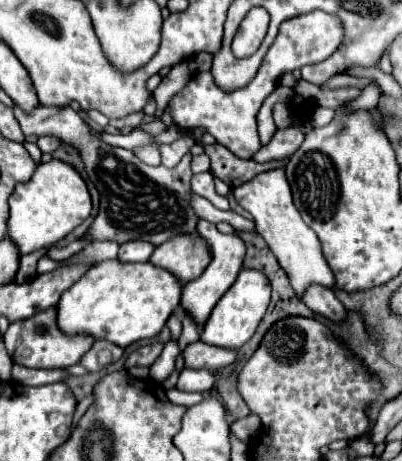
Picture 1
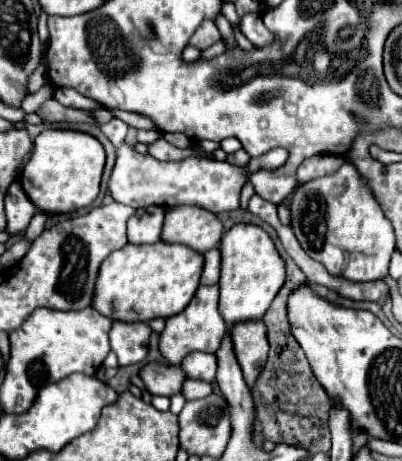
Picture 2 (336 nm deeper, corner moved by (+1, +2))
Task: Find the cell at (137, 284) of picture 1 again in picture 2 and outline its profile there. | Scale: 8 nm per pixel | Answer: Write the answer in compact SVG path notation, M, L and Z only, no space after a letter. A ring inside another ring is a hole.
M126 244L102 262L92 308L106 318L120 322L150 322L154 318L174 316L192 300L200 284L202 264L202 254L182 244Z

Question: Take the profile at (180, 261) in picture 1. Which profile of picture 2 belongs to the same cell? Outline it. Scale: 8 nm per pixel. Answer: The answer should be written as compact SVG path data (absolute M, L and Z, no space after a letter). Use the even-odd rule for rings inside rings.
M176 206L166 212L160 238L166 244L184 244L204 254L218 246L222 234L220 220L212 212L200 206Z

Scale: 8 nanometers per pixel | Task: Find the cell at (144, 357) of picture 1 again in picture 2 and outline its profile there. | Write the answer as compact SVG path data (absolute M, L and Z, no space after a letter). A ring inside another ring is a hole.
M150 362L140 370L140 378L152 394L172 396L182 388L186 380L178 366L166 366L160 362Z

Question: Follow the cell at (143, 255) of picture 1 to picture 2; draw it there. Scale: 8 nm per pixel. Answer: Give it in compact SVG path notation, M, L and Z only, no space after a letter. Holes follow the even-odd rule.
M154 206L142 214L136 214L128 220L128 242L130 244L154 244L160 240L164 212L160 206Z

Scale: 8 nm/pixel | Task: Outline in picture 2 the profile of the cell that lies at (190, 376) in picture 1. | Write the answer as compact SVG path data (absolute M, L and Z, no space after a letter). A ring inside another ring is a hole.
M192 352L184 358L180 370L186 374L186 378L212 382L216 376L216 356L208 352Z

